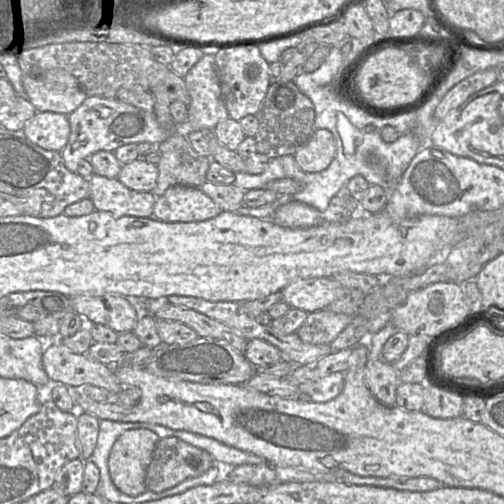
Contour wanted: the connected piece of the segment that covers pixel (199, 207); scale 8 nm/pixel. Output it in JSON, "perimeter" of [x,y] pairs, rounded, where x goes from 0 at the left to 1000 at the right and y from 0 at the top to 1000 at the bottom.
{"perimeter":[[[343,369],[310,391],[306,433],[325,440],[403,438],[440,415],[397,371]]]}

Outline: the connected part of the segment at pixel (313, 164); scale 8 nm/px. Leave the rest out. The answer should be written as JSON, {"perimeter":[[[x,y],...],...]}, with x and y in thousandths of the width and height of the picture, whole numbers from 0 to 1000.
{"perimeter":[[[627,256],[597,288],[583,313],[593,331],[613,343],[637,341],[653,331],[667,308],[667,280],[649,256]]]}

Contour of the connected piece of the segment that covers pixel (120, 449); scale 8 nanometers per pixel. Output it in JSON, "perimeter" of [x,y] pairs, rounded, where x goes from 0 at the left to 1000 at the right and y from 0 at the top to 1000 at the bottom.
{"perimeter":[[[292,851],[246,857],[226,879],[214,909],[218,948],[242,978],[270,986],[292,968],[288,944],[317,869]]]}

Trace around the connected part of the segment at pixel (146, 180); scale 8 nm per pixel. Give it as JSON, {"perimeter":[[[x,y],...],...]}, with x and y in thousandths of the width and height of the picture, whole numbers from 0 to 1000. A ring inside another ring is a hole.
{"perimeter":[[[274,313],[242,325],[232,355],[250,371],[282,381],[302,381],[313,355],[312,327]]]}

